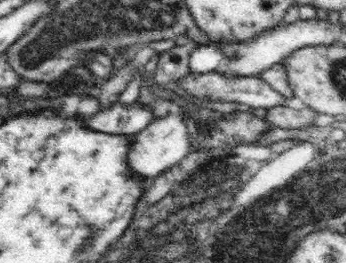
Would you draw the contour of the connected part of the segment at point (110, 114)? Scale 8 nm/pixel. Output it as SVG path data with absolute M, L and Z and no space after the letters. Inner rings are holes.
M137 100L131 108L117 102L111 108L97 112L85 121L86 127L95 132L133 136L141 132L153 119L153 113Z

